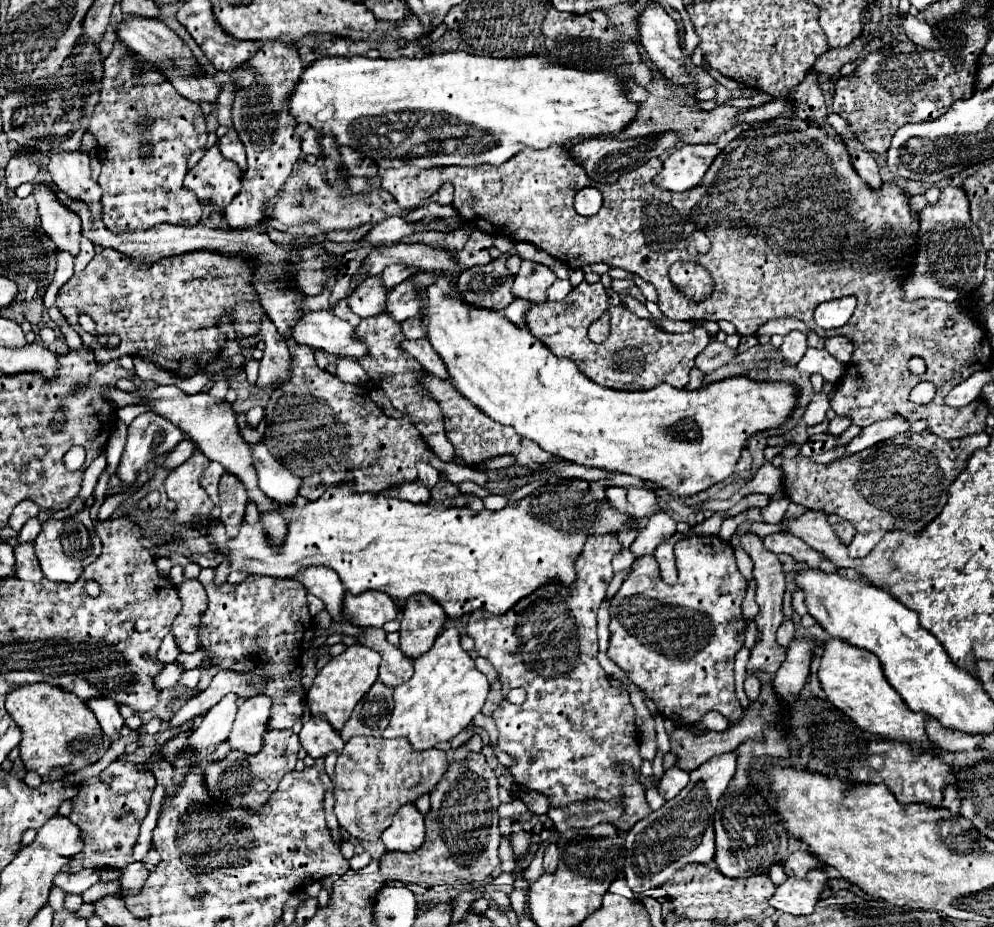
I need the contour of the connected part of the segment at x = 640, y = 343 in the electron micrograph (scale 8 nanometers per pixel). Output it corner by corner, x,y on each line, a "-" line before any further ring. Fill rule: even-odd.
581,282
567,294
563,302
533,304
527,312
527,328
555,356
577,362
579,370
585,376
613,390
651,390
663,382
685,388
695,356
711,342
709,332
701,326
695,326
691,332
685,334
669,334
649,320
635,316
623,304
611,306
601,282
-
603,312
609,312
611,316
611,332
605,342
593,344
587,338
587,328
595,320
599,320

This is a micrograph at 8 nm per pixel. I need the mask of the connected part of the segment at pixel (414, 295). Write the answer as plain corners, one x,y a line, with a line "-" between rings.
419,272
411,280
401,282
387,296
387,314
397,322
403,322
415,316
423,308
423,300
427,298
427,288
435,282
433,272

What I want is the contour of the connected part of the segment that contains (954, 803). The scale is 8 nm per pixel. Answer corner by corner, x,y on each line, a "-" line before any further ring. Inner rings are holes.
947,786
947,788
943,788
943,802
941,802
941,808
947,808
951,814
959,814
961,798
959,798
955,786

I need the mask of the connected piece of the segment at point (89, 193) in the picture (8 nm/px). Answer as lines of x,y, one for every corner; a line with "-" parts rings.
83,152
55,154
47,166
53,182
73,200
81,200
85,204
101,200
101,188
91,178
89,156

